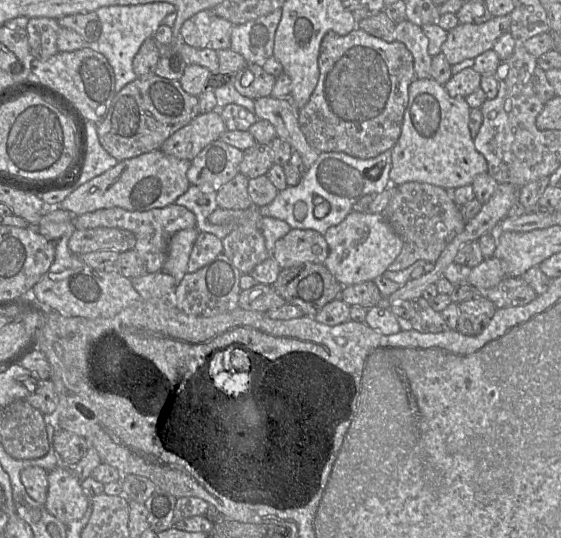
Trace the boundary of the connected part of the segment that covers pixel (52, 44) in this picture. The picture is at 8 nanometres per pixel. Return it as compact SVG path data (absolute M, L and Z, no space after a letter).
M39 17L28 20L26 31L34 59L47 60L59 52L57 36L60 28L56 19Z

